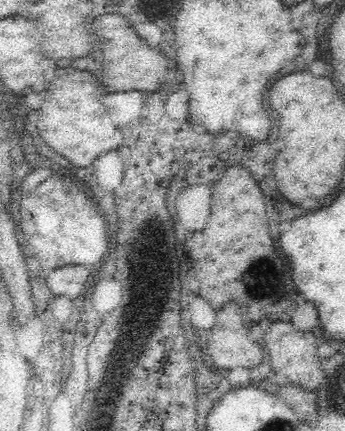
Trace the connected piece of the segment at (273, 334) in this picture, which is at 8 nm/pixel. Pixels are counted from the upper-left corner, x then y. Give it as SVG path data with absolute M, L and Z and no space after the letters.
M270 321L264 332L264 344L272 356L273 370L282 375L285 382L297 384L306 390L316 388L322 382L321 359L317 356L318 340L314 333L305 332L294 327L290 321Z

